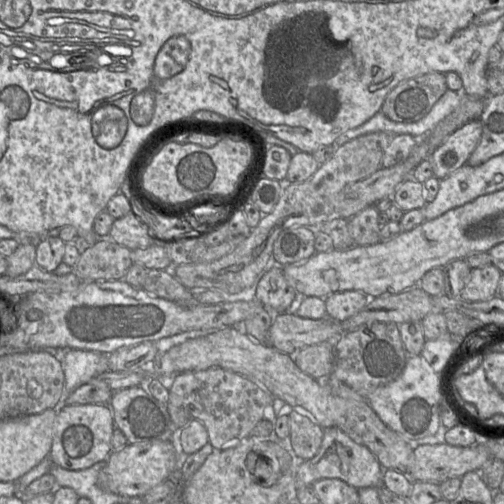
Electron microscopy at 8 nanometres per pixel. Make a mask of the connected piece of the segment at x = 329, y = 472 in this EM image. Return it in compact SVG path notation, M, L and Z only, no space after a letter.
M325 428L317 454L312 459L303 461L298 467L296 489L312 486L314 482L326 478L340 479L356 489L379 487L383 475L384 468L365 445L339 428Z

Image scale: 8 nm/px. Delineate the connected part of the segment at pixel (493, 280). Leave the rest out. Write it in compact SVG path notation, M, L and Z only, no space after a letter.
M493 264L471 269L469 279L459 298L469 302L491 299L497 295L501 275L502 272Z

